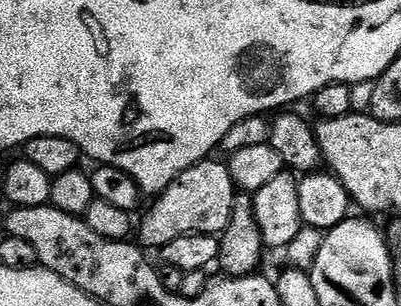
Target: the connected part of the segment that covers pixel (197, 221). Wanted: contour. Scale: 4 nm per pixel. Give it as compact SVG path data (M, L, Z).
M204 160L193 164L163 189L162 194L147 210L147 215L137 222L137 242L148 251L162 251L165 244L177 240L177 236L213 234L219 236L230 222L237 187L231 175L230 165L223 166L216 160Z

